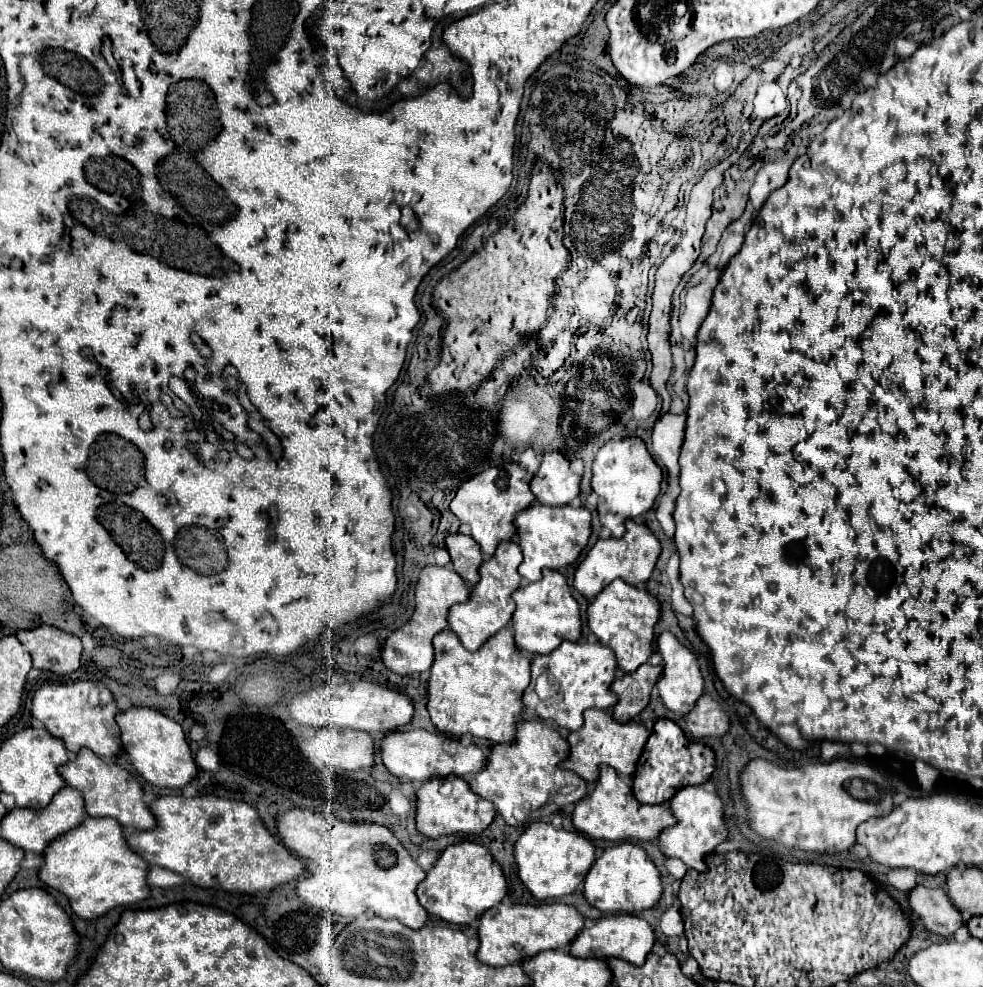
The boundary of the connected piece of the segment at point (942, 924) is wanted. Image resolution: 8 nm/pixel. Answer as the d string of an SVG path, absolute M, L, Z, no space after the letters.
M919 885L909 891L909 903L931 933L949 937L965 925L961 911L951 903L945 889L927 889Z

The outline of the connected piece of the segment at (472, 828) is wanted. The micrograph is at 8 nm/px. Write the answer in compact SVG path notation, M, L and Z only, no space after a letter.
M459 777L447 779L431 779L423 783L417 791L417 829L427 837L455 835L455 833L481 833L495 819L493 803L481 799L471 791L469 783Z

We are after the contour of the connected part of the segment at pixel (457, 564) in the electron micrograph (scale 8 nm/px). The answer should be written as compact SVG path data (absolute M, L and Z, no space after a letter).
M447 535L445 541L455 571L469 585L475 585L479 581L479 567L483 563L481 549L477 547L477 543L467 535Z

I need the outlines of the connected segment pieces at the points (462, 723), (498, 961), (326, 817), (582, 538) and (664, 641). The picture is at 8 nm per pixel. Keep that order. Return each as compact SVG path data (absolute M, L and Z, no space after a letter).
M507 627L501 629L481 649L471 653L461 645L461 641L457 641L457 635L451 629L445 629L433 637L433 647L435 647L435 663L431 667L427 709L437 731L447 733L451 737L471 735L471 737L487 739L491 743L515 743L517 723L521 721L519 715L523 711L521 695L529 685L531 657L523 655L521 649L515 645L513 631Z
M499 903L499 907L491 907L485 911L479 919L479 941L481 947L477 951L477 957L493 967L503 967L503 965L515 965L523 963L525 959L531 959L533 955L545 951L545 949L561 949L567 947L577 933L585 925L585 917L571 905L565 903L545 903L545 905L517 905L517 903Z
M291 809L279 815L277 829L287 849L311 863L307 869L311 875L297 885L297 895L305 903L345 917L397 919L415 931L425 927L429 915L415 895L425 871L387 827L345 823L331 813Z
M535 501L535 505L527 507L517 515L515 527L519 535L519 545L523 551L523 563L519 565L519 573L527 581L539 581L541 571L545 567L561 569L575 563L581 551L587 547L589 537L593 533L591 513L585 507L571 507L571 505L551 507L539 501Z
M669 631L661 633L657 647L659 647L659 653L663 657L663 675L657 683L661 699L663 699L667 709L681 713L681 715L687 715L693 709L693 703L697 703L697 699L703 695L703 675L701 675L697 657L685 645L681 645L677 641L677 637Z

